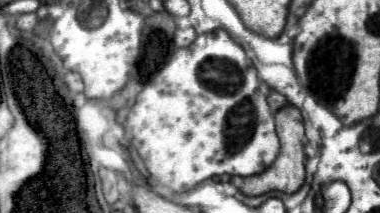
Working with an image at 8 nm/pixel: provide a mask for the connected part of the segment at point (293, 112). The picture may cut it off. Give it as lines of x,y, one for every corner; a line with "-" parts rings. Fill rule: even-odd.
287,105
281,107
275,113
275,125
277,125
277,135
281,141
281,153
277,155
275,163
259,173
259,175
251,175
251,177
231,177
231,183
241,189
245,195
263,195
267,191
283,191
283,193
293,193
297,191
303,181
305,181
305,151
303,151
303,141
305,141
305,129
303,129
303,117
301,111
295,105

